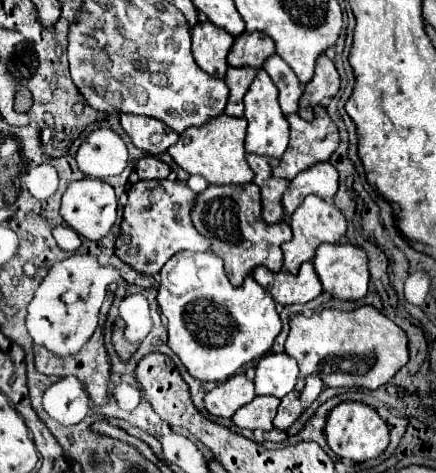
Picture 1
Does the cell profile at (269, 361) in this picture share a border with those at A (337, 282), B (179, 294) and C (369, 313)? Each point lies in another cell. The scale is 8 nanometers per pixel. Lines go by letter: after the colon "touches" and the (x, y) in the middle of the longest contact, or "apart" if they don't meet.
A: apart
B: touches (262, 356)
C: touches (297, 365)

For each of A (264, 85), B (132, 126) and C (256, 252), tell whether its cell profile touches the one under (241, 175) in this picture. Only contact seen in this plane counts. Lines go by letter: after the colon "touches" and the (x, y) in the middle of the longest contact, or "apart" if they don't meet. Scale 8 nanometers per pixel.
A: touches (245, 134)
B: touches (174, 143)
C: touches (231, 184)

